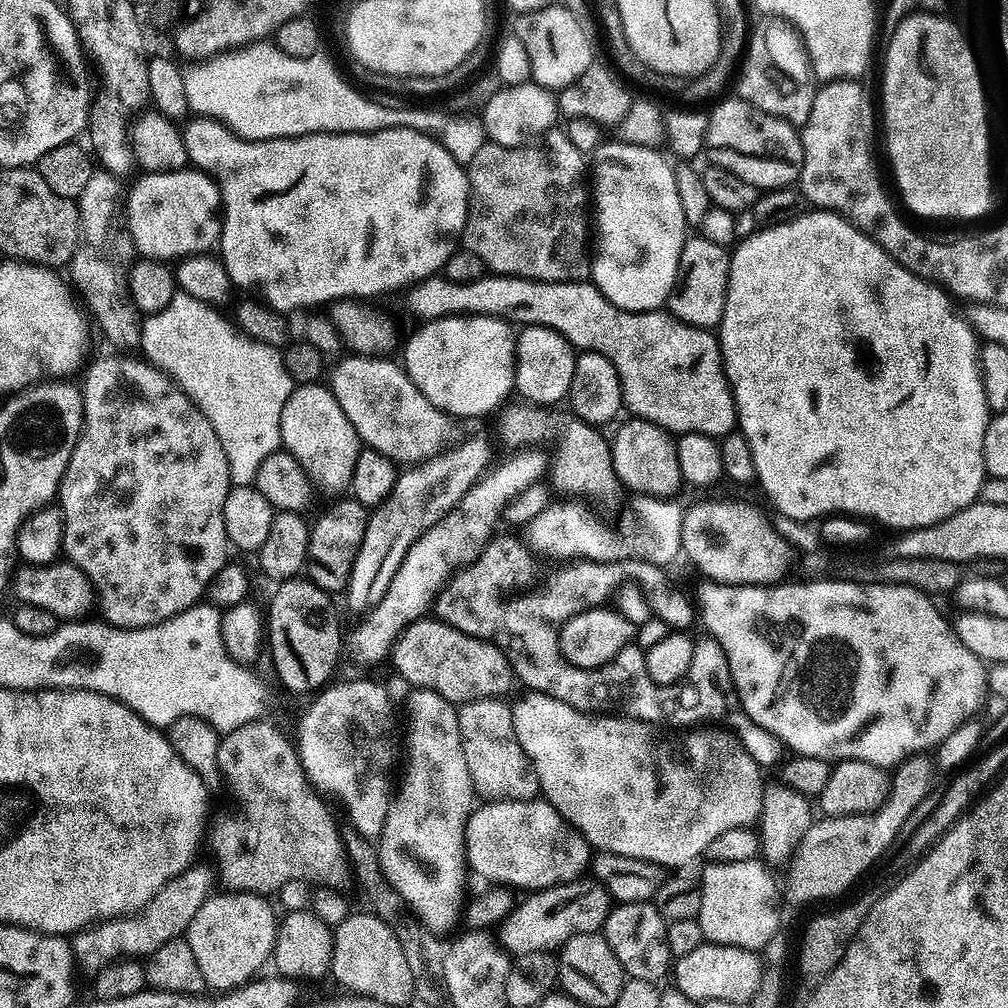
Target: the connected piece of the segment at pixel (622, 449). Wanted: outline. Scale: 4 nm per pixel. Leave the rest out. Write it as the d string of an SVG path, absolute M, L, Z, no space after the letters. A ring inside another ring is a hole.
M628 418L610 440L612 446L612 465L616 471L617 481L624 484L637 497L654 496L657 500L675 497L676 491L682 488L678 470L678 454L673 433L667 432L649 420Z

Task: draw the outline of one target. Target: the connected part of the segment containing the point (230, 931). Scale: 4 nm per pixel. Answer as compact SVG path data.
M224 890L221 893L221 896L209 895L208 900L202 902L198 914L194 914L194 922L190 922L186 939L190 950L194 950L205 985L223 994L248 983L264 963L269 963L276 941L278 912L264 901L267 899L263 895L255 892Z

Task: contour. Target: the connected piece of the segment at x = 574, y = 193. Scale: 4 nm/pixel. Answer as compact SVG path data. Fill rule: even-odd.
M549 130L539 137L538 142L529 142L518 148L486 142L474 158L466 165L468 174L468 213L462 233L462 244L467 251L482 258L485 269L498 276L517 276L523 280L541 280L542 282L566 282L578 284L587 281L590 276L590 216L584 213L590 204L590 188L586 183L586 156L566 138L563 130Z

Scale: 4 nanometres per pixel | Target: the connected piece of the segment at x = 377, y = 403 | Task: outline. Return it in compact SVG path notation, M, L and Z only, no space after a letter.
M355 354L345 357L335 361L330 387L361 441L400 466L416 465L438 455L449 443L449 417L414 386L403 367L392 358Z

